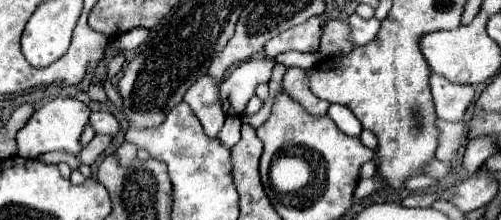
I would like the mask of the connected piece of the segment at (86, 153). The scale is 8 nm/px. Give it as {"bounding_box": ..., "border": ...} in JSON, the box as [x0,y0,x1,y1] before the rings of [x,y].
{"bounding_box":[80,135,112,165],"border":[[[94,135],[94,139],[82,149],[80,153],[80,161],[86,163],[86,165],[92,165],[100,153],[104,153],[104,149],[112,143],[112,137],[110,135]]]}

